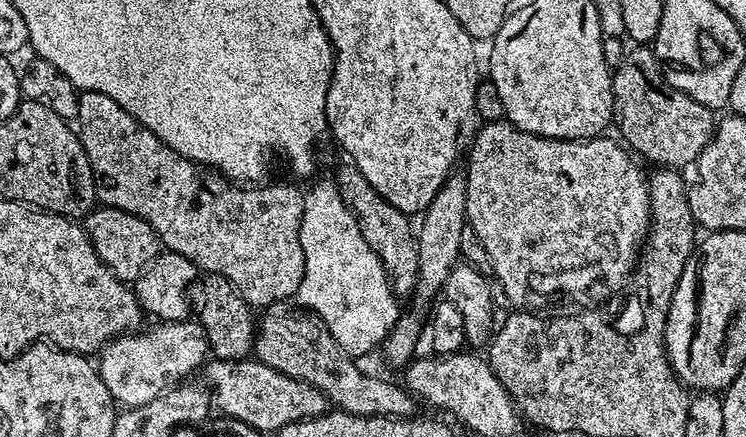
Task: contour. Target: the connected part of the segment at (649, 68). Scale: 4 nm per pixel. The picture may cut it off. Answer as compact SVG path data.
M629 47L625 60L612 72L614 128L616 124L619 139L637 157L645 156L652 166L684 170L687 164L688 167L695 165L716 133L718 120L712 116L715 116L713 109L694 102L694 98L682 94L682 90L670 86L651 47Z

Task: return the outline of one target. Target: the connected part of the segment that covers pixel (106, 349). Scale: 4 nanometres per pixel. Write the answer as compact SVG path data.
M195 319L173 324L153 323L153 328L129 332L108 341L98 353L98 371L117 405L137 408L179 385L209 359L206 330Z

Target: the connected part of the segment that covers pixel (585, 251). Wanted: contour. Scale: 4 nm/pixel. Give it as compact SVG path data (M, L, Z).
M507 119L494 120L485 123L473 135L470 147L466 152L468 168L466 175L466 210L468 211L468 224L470 232L480 239L488 260L492 263L491 275L495 283L504 291L504 296L516 310L544 310L547 304L576 304L577 309L587 310L597 306L607 305L607 300L619 290L629 279L634 268L634 261L638 256L638 249L648 238L648 225L652 223L650 198L648 197L648 181L646 172L643 172L634 159L633 153L623 143L615 139L593 138L590 140L551 140L548 136L535 136L523 132L509 124Z

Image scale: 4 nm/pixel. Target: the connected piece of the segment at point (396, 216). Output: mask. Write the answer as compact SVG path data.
M347 166L334 176L336 185L340 188L340 196L346 202L348 209L354 214L358 222L358 230L362 230L362 238L366 238L366 246L374 250L374 254L382 262L384 273L388 275L388 282L397 297L411 297L416 290L418 278L418 246L414 224L410 221L409 213L398 210L366 182L366 178L354 166Z

